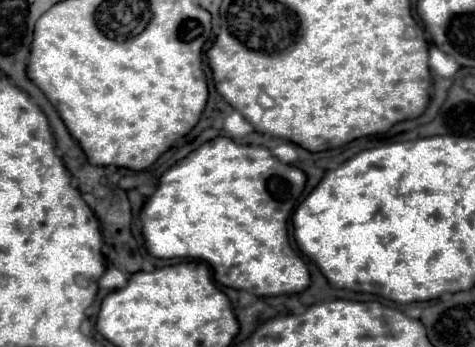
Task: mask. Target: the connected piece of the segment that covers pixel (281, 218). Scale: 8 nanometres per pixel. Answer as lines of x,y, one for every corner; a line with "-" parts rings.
217,136
161,176
155,194
141,212
145,246
155,258
199,258
209,262
215,280
227,288
247,290
255,296
299,294
311,286
311,274
287,240
287,220
301,200
305,178
303,170
279,162
265,146
237,144
231,138

